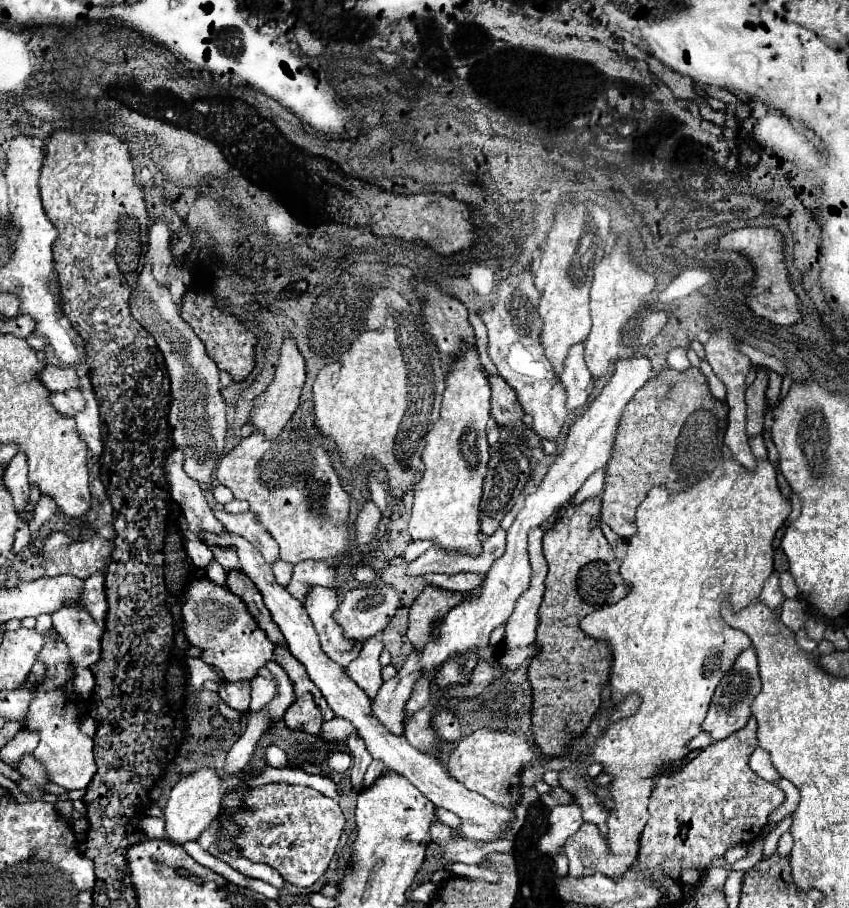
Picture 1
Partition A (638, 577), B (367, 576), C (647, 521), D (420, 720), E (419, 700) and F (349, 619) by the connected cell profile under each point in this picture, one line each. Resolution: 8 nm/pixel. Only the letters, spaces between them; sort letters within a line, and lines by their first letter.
A C
B
D
E
F

